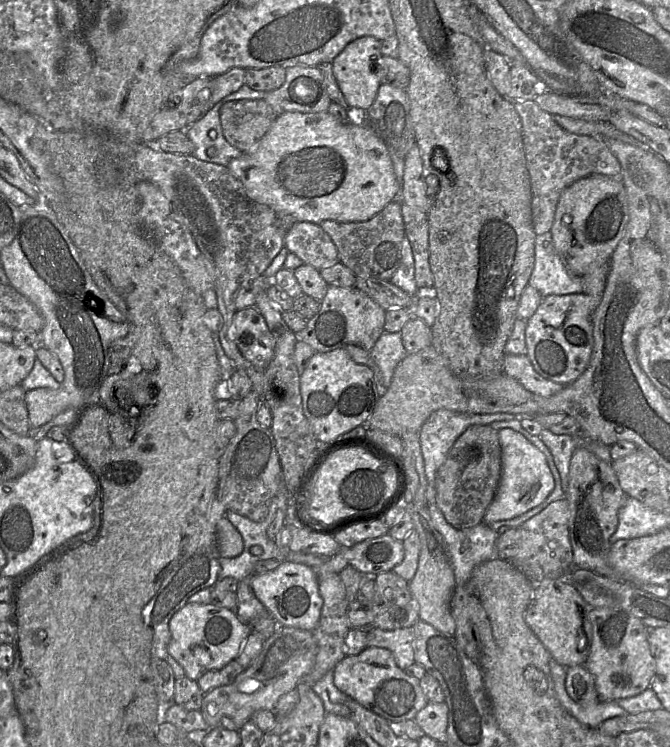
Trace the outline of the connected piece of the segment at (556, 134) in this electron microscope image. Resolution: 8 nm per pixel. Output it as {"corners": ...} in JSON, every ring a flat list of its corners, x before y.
{"corners":[[533,100,514,102,521,120,521,135,531,183,531,217,536,235,551,230,561,193,572,183,591,175,621,180,621,166,604,139,565,131]]}

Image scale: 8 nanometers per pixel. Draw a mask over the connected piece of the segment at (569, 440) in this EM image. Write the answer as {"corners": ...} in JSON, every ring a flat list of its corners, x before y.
{"corners":[[543,428,539,434,540,439,550,450,555,465,560,473,562,488,566,496,569,486,569,469,572,454,578,447,577,439,568,434,555,434]]}

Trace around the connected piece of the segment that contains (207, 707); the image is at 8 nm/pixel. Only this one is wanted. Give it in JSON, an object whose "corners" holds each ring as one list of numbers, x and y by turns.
{"corners":[[278,625,274,633,263,642,258,657,232,683,214,688,204,694,200,711,209,729,223,727,239,731,256,711,272,711,278,699,295,689,299,681,311,672,317,652,318,646,313,631]]}

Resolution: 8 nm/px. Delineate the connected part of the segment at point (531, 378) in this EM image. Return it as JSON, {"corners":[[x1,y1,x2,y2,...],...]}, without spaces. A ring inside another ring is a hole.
{"corners":[[506,354,502,370,507,376,517,380,528,391,548,397,564,388,565,385,548,380,538,374,527,355]]}

